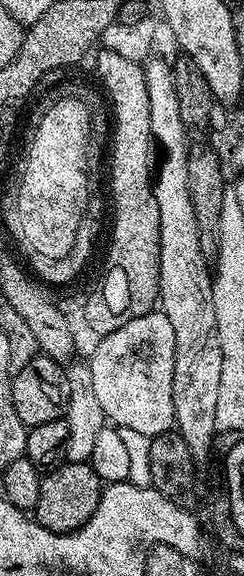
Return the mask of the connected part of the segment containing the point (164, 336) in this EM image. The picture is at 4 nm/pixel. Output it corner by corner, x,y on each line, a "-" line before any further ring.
152,312
129,324
116,326
102,335
103,339
95,346
89,357
93,372
93,389
104,415
115,421
116,427
136,429
137,432
158,435
170,431
175,424
173,412
173,360
175,359
175,337
173,324
162,312

